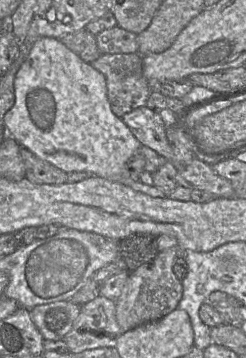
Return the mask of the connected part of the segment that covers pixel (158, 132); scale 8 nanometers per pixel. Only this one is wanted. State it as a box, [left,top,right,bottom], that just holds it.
[122,106,173,161]

